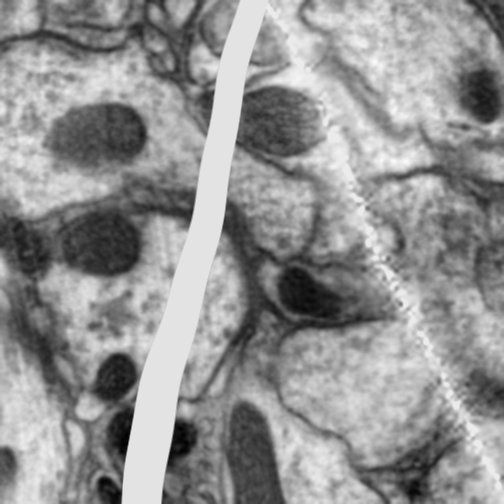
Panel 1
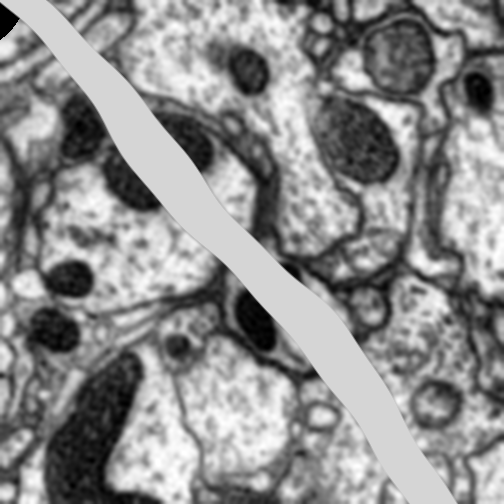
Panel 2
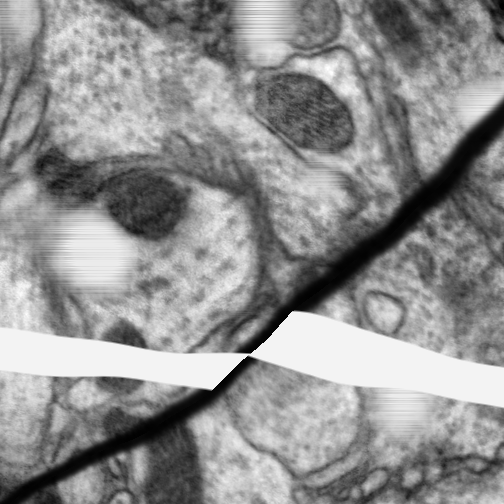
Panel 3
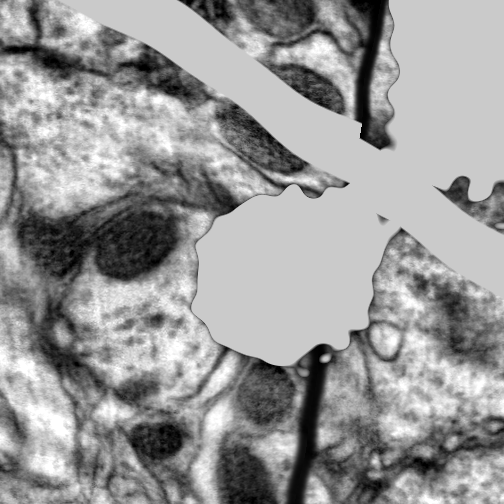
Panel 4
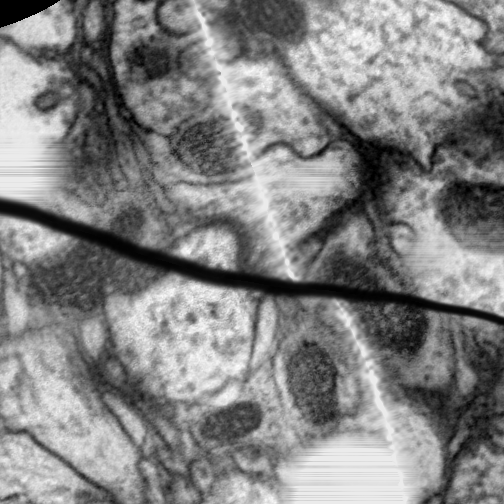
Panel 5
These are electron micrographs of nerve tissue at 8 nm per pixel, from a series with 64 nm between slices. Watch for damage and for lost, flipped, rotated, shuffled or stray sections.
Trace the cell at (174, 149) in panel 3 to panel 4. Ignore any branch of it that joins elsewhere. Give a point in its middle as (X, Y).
(149, 173)

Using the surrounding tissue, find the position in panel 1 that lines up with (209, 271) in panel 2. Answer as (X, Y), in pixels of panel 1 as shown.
(247, 289)

